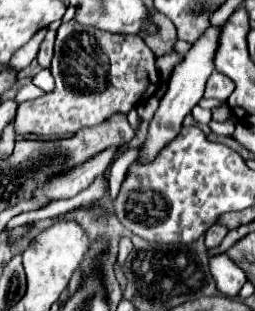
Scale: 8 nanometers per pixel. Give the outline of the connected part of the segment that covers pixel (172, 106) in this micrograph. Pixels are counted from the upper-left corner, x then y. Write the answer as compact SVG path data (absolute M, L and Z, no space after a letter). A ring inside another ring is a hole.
M220 26L206 28L206 32L198 38L198 42L194 42L194 46L182 58L182 62L178 62L176 68L172 70L170 80L168 80L168 90L166 90L164 98L160 100L160 106L150 122L150 132L144 142L142 152L140 152L140 160L152 160L158 154L158 150L162 150L162 146L166 146L170 140L176 138L178 130L182 128L184 116L198 104L198 100L204 94L204 86L206 86L208 76L216 70L214 68L214 54L218 50L218 40L220 40Z

